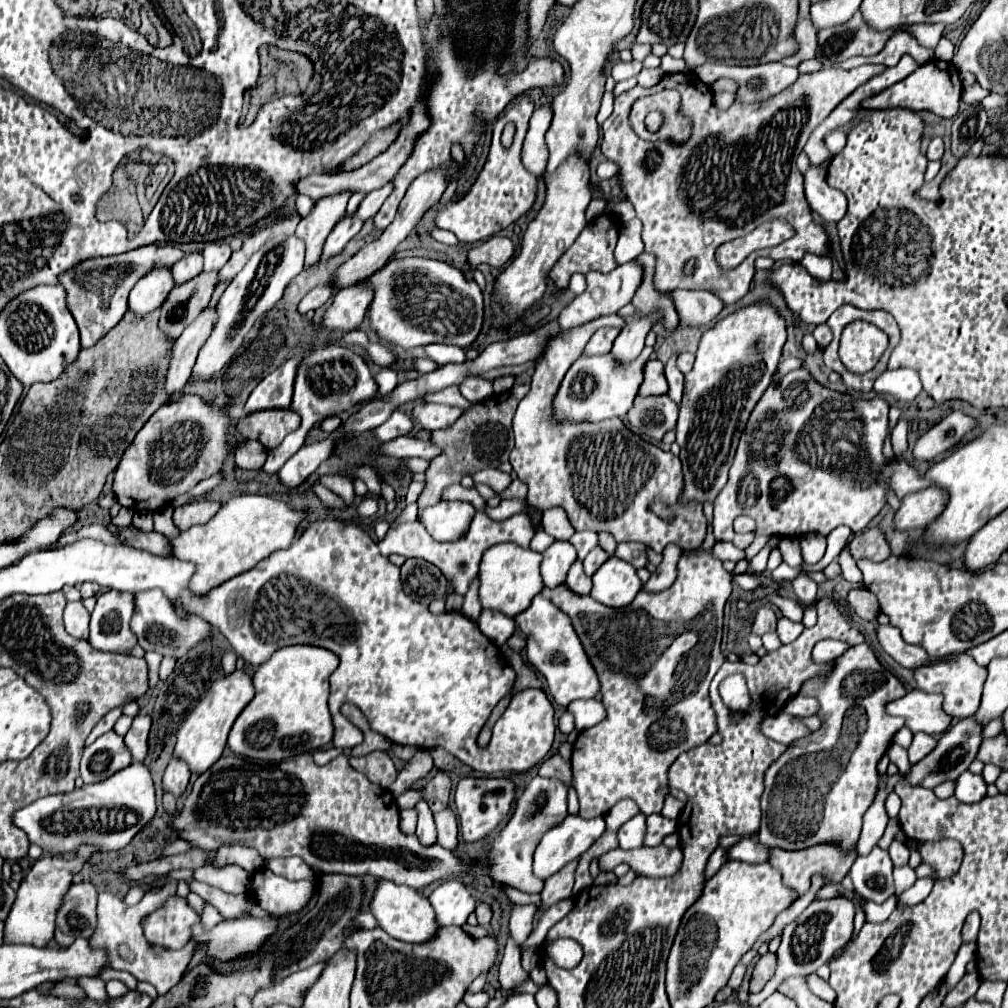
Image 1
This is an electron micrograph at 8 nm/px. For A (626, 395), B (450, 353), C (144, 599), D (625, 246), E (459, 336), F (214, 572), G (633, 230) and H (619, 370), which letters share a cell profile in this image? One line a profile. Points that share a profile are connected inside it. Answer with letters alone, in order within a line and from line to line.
A H
B
C
D G
E
F

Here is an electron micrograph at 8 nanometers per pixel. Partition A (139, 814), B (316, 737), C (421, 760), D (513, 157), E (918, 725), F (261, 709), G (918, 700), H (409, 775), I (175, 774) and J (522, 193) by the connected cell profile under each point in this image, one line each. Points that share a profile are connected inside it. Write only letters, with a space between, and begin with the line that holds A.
A
B F
C H
D J
E G
I

